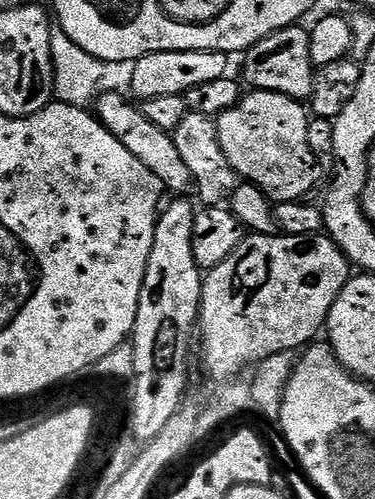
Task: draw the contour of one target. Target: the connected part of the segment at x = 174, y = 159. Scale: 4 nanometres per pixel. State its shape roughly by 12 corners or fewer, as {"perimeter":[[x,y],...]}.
{"perimeter":[[100,93],[95,112],[173,194],[194,187],[172,135],[128,95]]}

